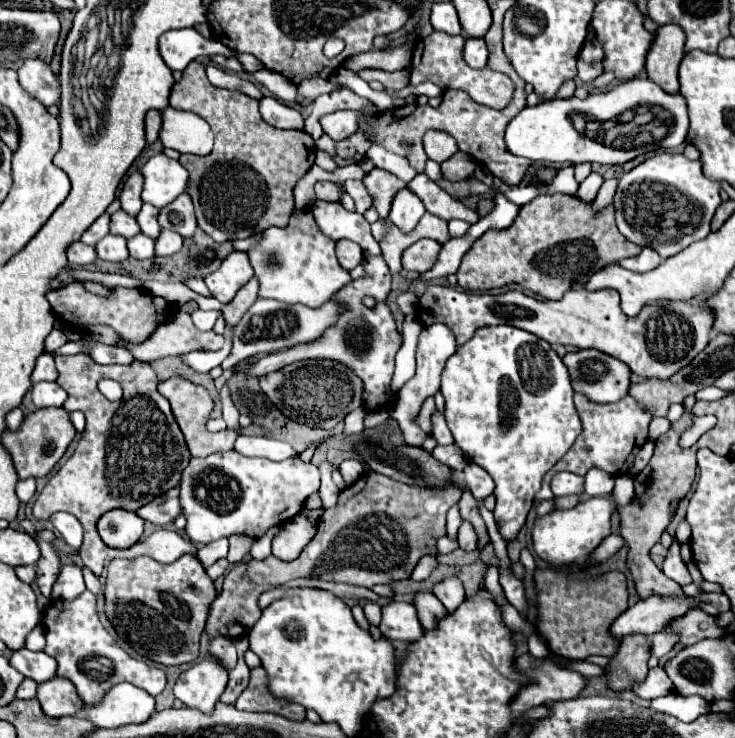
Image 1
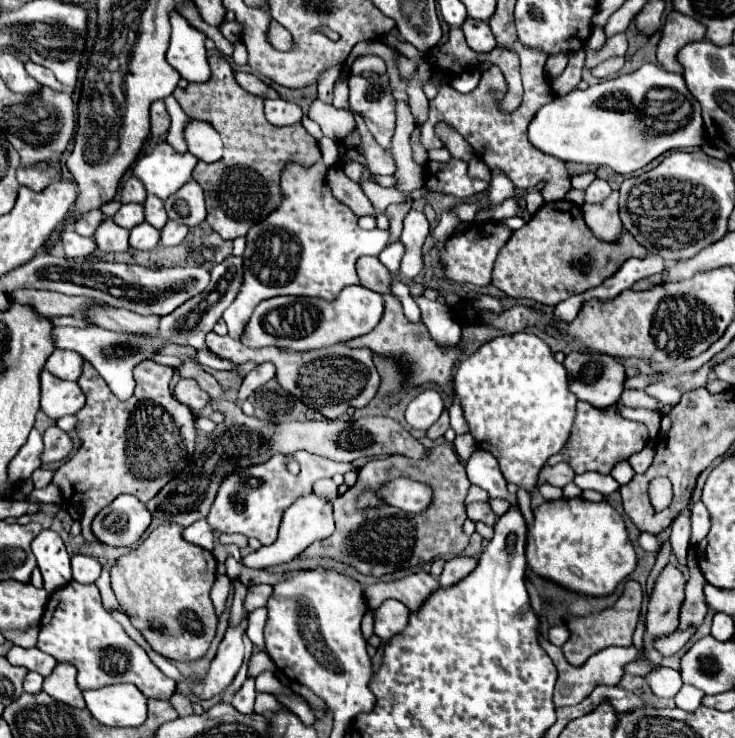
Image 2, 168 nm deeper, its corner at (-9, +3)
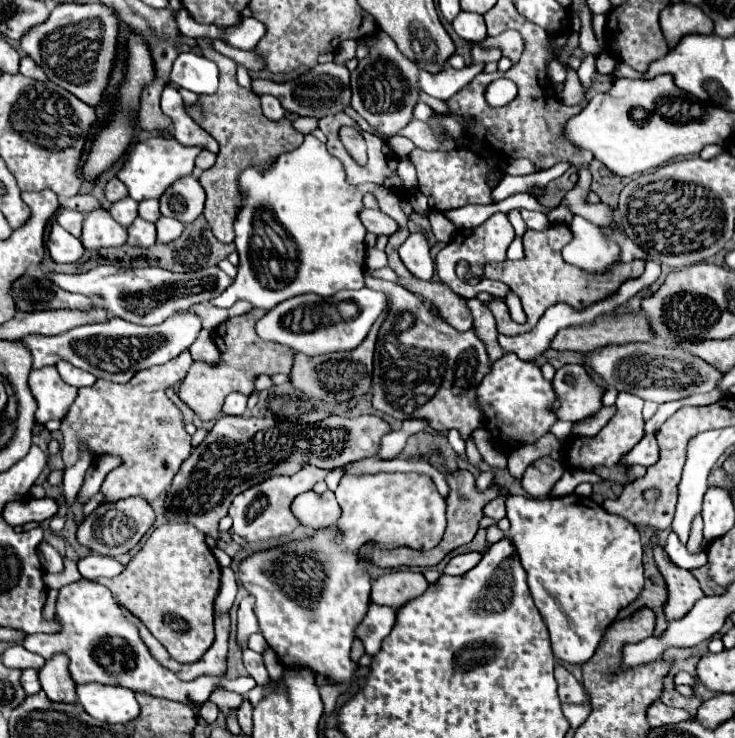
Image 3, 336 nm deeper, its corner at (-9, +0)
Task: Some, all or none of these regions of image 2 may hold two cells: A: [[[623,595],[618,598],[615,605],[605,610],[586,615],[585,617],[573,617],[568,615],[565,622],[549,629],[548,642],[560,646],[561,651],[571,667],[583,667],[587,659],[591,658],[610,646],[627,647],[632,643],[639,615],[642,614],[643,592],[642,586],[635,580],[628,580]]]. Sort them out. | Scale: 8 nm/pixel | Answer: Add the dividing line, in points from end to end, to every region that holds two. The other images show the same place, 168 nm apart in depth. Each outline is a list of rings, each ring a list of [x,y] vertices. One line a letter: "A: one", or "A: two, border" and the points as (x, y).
A: two, border (565, 622), (570, 635), (561, 647)

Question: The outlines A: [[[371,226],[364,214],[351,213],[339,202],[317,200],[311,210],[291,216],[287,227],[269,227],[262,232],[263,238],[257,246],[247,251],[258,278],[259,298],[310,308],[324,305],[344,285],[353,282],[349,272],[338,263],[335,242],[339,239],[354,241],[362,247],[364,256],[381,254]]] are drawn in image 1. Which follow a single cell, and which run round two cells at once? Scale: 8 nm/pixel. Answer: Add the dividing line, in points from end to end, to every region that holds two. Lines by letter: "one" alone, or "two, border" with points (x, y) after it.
A: two, border (311, 210), (310, 212), (317, 227), (335, 241)

